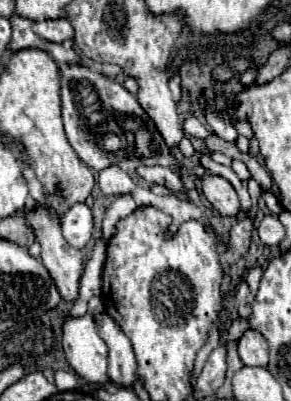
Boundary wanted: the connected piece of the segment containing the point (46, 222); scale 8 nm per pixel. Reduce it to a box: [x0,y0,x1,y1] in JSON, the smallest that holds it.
[29,208,85,304]

